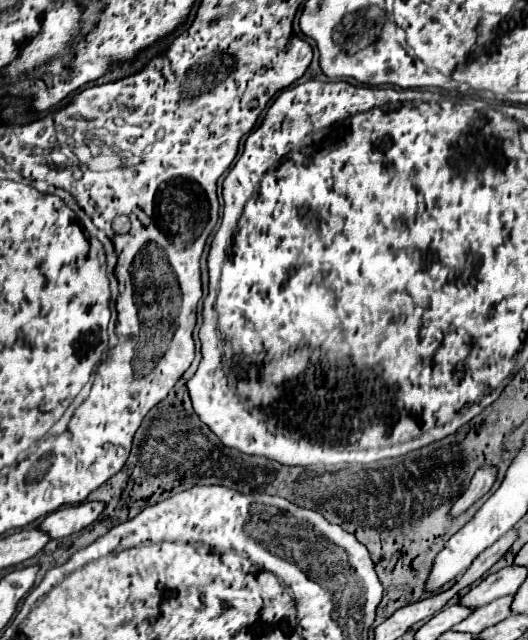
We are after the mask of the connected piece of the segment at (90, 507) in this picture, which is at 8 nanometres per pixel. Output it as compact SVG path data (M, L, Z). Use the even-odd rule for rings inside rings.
M82 502L78 506L66 506L48 514L38 528L52 540L64 538L90 526L102 510L104 510L102 502Z

